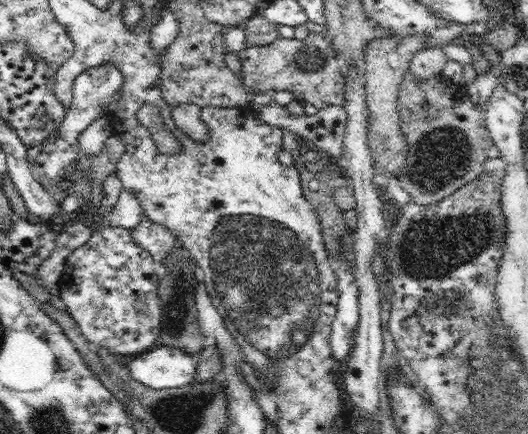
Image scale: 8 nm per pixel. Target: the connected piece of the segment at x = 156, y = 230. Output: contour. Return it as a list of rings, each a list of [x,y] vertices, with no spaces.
[[[143,211],[140,225],[130,229],[130,234],[132,234],[132,238],[138,245],[150,252],[150,256],[154,258],[154,270],[156,270],[158,277],[161,278],[165,270],[161,261],[178,244],[182,246],[182,243],[167,227],[148,219],[148,216]]]

